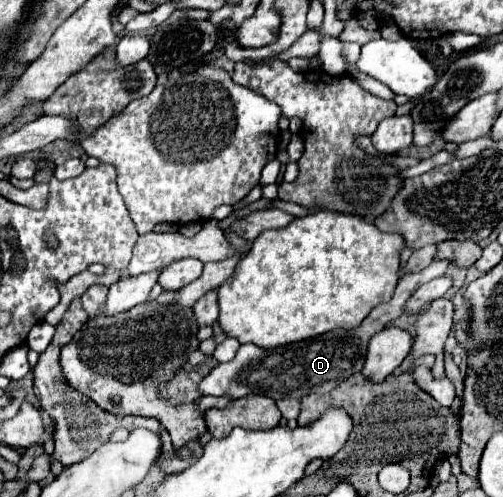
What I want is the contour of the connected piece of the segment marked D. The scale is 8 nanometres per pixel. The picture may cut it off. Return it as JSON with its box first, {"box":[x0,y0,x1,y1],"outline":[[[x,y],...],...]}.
{"box":[197,259,451,399],"outline":[[[435,259],[429,267],[425,267],[419,273],[411,273],[405,275],[403,279],[399,279],[397,289],[393,293],[393,297],[387,303],[377,305],[371,315],[355,329],[335,329],[329,333],[323,333],[315,339],[307,339],[307,341],[299,341],[299,343],[291,343],[285,347],[277,347],[277,349],[261,349],[257,345],[241,345],[237,355],[227,361],[227,363],[219,363],[199,385],[197,389],[201,391],[201,395],[225,395],[229,393],[233,399],[239,397],[247,397],[247,395],[267,395],[271,399],[283,399],[283,397],[305,397],[309,393],[329,393],[333,387],[337,387],[341,381],[345,381],[347,377],[351,377],[353,373],[359,373],[363,369],[363,361],[365,361],[365,353],[367,353],[367,345],[371,335],[375,335],[377,331],[381,331],[387,323],[391,323],[393,319],[401,317],[405,313],[405,303],[407,299],[413,295],[413,291],[417,287],[421,287],[423,283],[441,277],[447,269],[451,267],[451,261],[447,259]]]}

